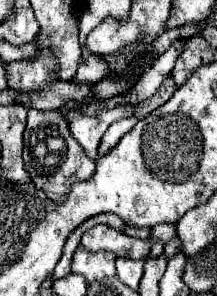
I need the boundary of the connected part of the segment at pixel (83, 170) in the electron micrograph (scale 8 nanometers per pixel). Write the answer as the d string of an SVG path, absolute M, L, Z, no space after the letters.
M28 110L28 126L24 130L24 166L30 180L48 194L48 198L62 202L74 182L88 180L94 174L96 162L84 154L84 148L72 138L68 122L58 110Z

